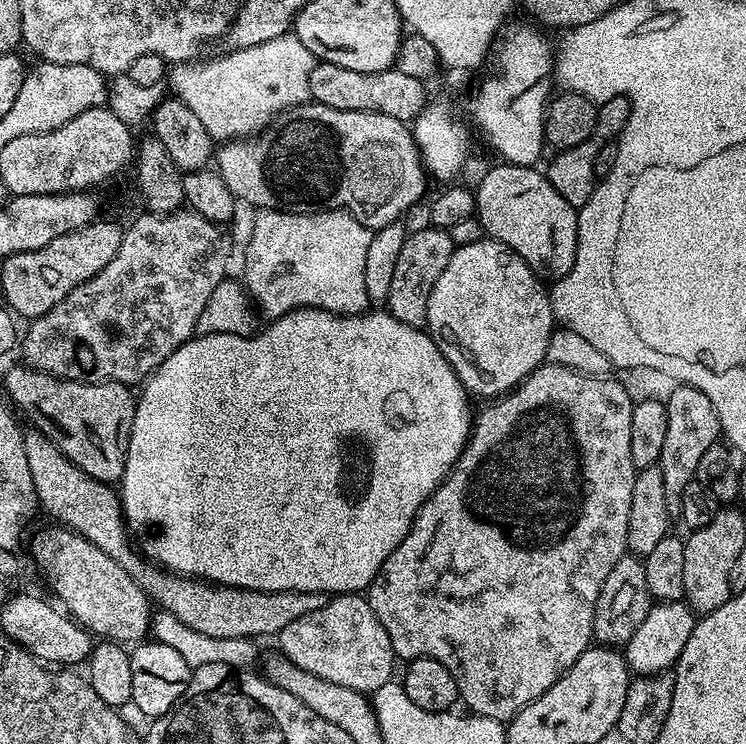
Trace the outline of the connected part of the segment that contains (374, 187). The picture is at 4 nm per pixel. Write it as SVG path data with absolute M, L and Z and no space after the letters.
M309 102L307 104L295 104L284 112L273 116L262 131L254 136L245 136L235 140L221 143L214 152L214 168L220 173L220 177L230 186L232 193L236 195L237 201L253 204L253 209L263 210L269 208L275 212L293 212L294 214L310 214L311 212L330 212L339 210L349 212L354 219L362 222L362 226L371 228L384 228L387 224L397 223L407 208L412 208L424 196L424 191L430 185L429 177L424 170L424 161L420 158L420 148L412 136L412 129L405 121L398 118L390 118L390 114L381 112L359 112L358 110L334 110L334 106L326 106Z

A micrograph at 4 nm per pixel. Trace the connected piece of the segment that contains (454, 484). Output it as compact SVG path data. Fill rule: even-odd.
M545 362L535 372L531 372L528 378L517 385L511 392L499 397L495 402L489 403L492 405L489 408L482 409L480 417L478 415L475 417L468 442L464 445L464 453L461 454L455 466L452 467L448 477L436 487L434 494L430 494L428 501L418 510L418 514L414 518L406 538L402 538L402 542L398 542L394 554L390 554L390 558L386 558L386 562L382 562L382 570L378 570L378 574L366 589L366 599L370 610L374 610L378 622L382 622L382 626L386 626L386 634L390 634L390 642L397 657L404 662L417 660L423 656L434 658L434 662L442 662L442 666L446 666L446 670L450 670L450 674L454 674L454 678L458 682L460 700L462 704L468 707L465 709L471 710L475 715L494 718L501 722L511 722L527 704L534 702L542 694L546 694L546 690L550 690L550 686L554 686L554 682L558 682L558 678L565 676L570 670L570 666L574 666L574 662L578 662L578 658L593 643L594 606L598 602L598 594L602 590L602 582L606 582L606 577L609 576L614 562L618 562L628 552L630 498L634 495L634 482L636 481L638 471L630 458L630 414L632 413L634 396L631 396L618 381L612 379L611 375L588 376L586 373L576 372L565 365Z

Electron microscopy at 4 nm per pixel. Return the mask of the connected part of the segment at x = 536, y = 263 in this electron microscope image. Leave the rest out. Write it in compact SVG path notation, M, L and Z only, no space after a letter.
M496 162L496 165L485 174L480 180L480 185L475 185L476 194L476 214L475 217L484 227L485 233L491 239L502 242L510 250L514 250L520 257L530 266L530 270L534 270L534 274L543 278L548 282L560 280L566 274L570 274L570 270L574 266L574 258L576 257L576 247L578 246L578 210L574 206L570 206L570 202L566 202L566 198L562 198L562 194L558 194L558 190L554 190L554 186L548 181L547 175L543 171L535 172L537 169L532 166L522 164L510 164L507 162Z

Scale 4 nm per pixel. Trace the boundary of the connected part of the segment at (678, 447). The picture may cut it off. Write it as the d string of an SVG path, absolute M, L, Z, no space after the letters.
M676 384L673 392L666 396L666 439L662 445L662 454L658 465L662 474L662 486L666 486L666 506L669 513L680 510L682 490L695 480L698 462L702 454L710 450L712 444L721 439L720 419L706 394L689 384Z

